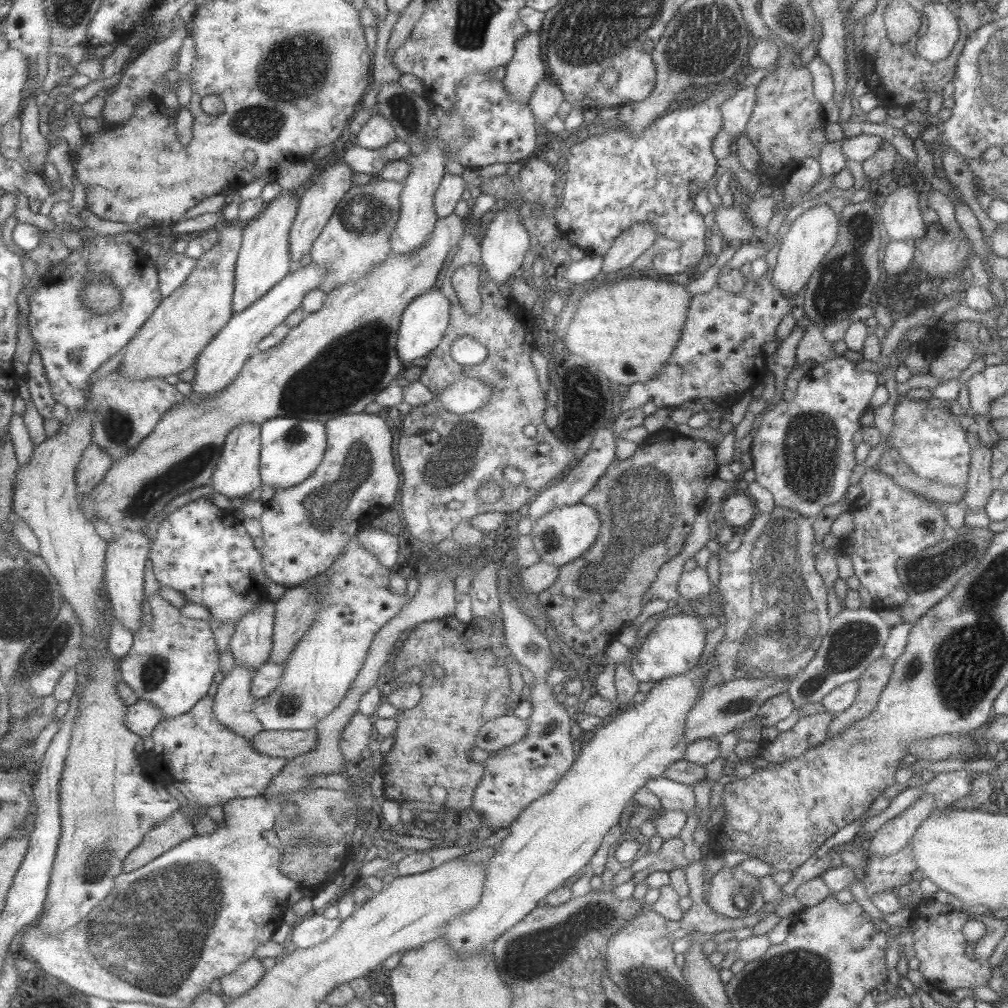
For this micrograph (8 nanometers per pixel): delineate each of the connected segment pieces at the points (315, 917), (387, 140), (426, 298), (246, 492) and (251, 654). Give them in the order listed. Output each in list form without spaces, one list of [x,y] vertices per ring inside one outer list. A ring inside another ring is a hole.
[[[311,914],[296,924],[290,940],[299,949],[315,948],[331,940],[340,931],[343,922],[339,917],[335,920],[330,920],[330,918],[322,916],[322,914]]]
[[[376,113],[353,142],[364,148],[381,149],[396,140],[398,140],[398,132],[392,121],[384,118],[382,114]]]
[[[440,288],[420,296],[406,309],[400,340],[398,340],[398,351],[401,352],[401,357],[409,371],[412,372],[411,364],[414,360],[424,358],[424,356],[428,357],[437,350],[448,334],[450,322],[452,322],[452,301]]]
[[[244,423],[227,441],[224,451],[215,458],[215,490],[230,499],[246,499],[250,494],[264,485],[262,475],[263,426],[258,423]]]
[[[268,600],[238,623],[231,642],[237,665],[254,667],[256,672],[268,663],[275,647],[278,602]]]

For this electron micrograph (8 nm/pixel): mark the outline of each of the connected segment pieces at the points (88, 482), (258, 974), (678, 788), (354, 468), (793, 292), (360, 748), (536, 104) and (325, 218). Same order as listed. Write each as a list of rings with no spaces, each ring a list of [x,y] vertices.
[[[94,443],[86,450],[77,475],[79,495],[82,499],[104,483],[114,464],[110,452],[98,444]]]
[[[254,958],[244,963],[236,972],[221,979],[223,993],[233,999],[240,998],[250,993],[250,990],[261,984],[268,975],[269,968],[264,966],[260,958]]]
[[[662,776],[650,779],[646,788],[660,799],[663,812],[684,811],[689,814],[696,808],[694,790],[687,784]]]
[[[364,411],[333,418],[326,426],[329,431],[329,451],[321,468],[305,483],[279,490],[273,501],[267,504],[261,518],[265,528],[266,545],[262,552],[265,554],[266,572],[272,581],[286,588],[302,586],[328,573],[361,529],[384,512],[395,508],[401,499],[402,474],[398,470],[394,432],[388,426],[388,420]]]
[[[828,203],[818,204],[799,215],[781,242],[777,262],[772,270],[772,282],[775,288],[796,301],[798,292],[806,288],[812,273],[837,242],[839,226],[839,214],[836,214]]]
[[[359,712],[354,716],[346,732],[342,735],[342,750],[348,761],[363,761],[369,753],[368,744],[377,736],[376,724],[372,722],[372,716]]]
[[[552,75],[542,81],[540,88],[537,89],[530,102],[543,130],[548,126],[548,121],[560,112],[560,106],[566,100],[565,91],[558,85],[558,82],[555,82]]]
[[[333,163],[322,169],[322,175],[318,177],[316,183],[304,188],[300,212],[298,212],[298,218],[294,222],[294,228],[292,228],[292,252],[294,264],[296,264],[296,268],[292,268],[292,273],[298,271],[299,262],[306,254],[312,254],[314,244],[323,236],[328,223],[338,212],[342,199],[354,188],[354,176],[356,176],[356,171],[348,163]]]

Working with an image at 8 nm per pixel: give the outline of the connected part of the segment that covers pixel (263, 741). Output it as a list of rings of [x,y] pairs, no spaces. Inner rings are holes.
[[[265,730],[254,737],[258,752],[268,756],[292,759],[313,751],[321,742],[320,730]]]

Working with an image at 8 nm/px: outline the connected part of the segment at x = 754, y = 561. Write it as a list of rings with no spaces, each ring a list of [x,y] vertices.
[[[775,506],[770,513],[756,514],[742,530],[742,545],[736,552],[724,553],[719,557],[719,589],[723,598],[726,635],[717,644],[715,654],[724,681],[774,678],[777,675],[778,680],[791,683],[816,656],[832,617],[828,613],[828,590],[814,563],[818,544],[814,539],[813,523],[814,519],[800,517],[797,512]]]

